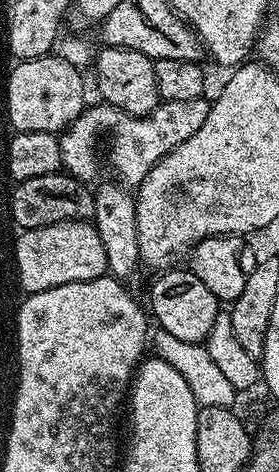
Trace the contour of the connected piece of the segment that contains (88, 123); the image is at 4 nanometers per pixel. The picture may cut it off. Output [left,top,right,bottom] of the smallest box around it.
[59,96,211,187]

